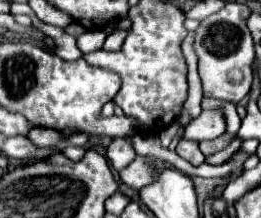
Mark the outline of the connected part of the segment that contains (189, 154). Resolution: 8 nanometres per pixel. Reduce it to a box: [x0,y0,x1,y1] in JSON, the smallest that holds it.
[177,140,205,166]

